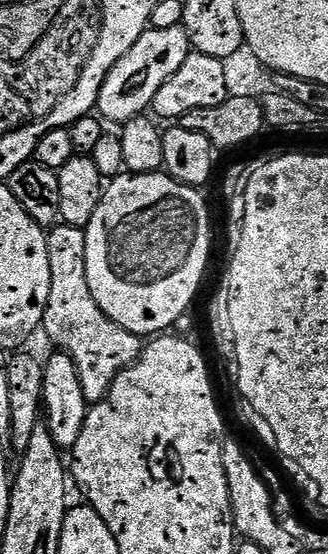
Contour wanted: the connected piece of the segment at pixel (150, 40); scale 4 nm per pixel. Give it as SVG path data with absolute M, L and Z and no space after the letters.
M182 25L157 27L148 29L135 42L133 49L129 49L129 53L125 53L125 57L117 61L117 65L103 82L97 111L108 124L111 122L122 125L130 119L140 118L150 108L153 97L157 97L157 89L161 89L161 85L165 85L165 81L169 81L169 77L173 77L173 73L177 73L181 65L185 65L188 55L191 54L191 39Z

